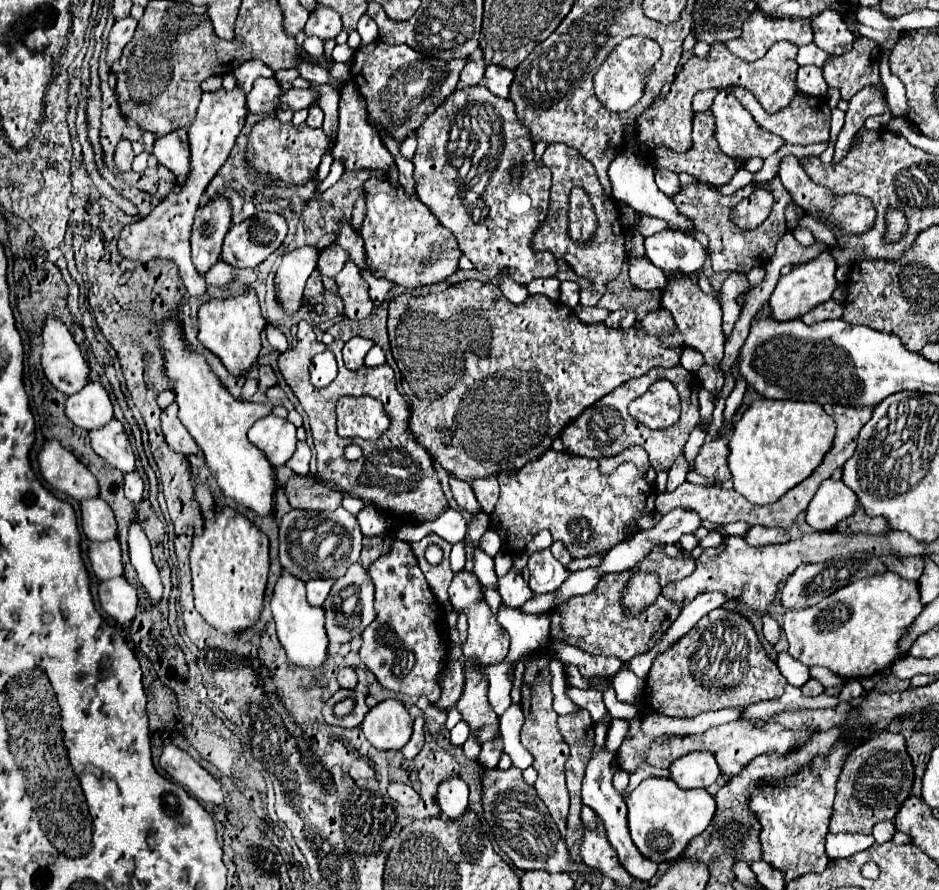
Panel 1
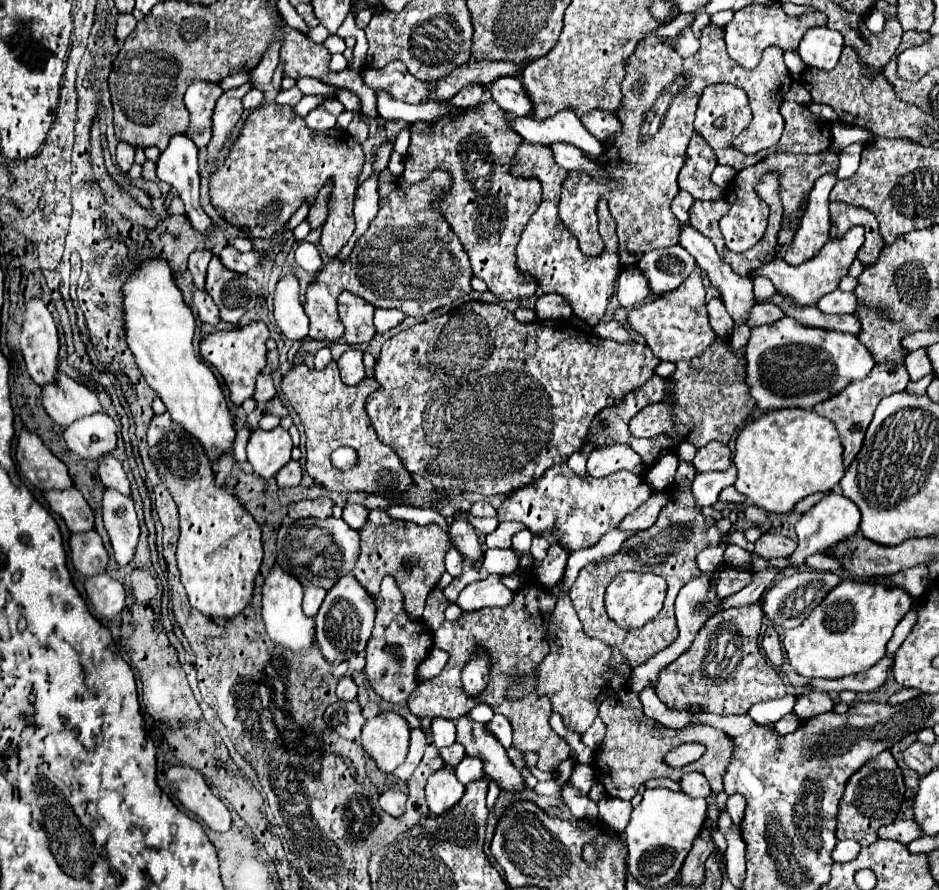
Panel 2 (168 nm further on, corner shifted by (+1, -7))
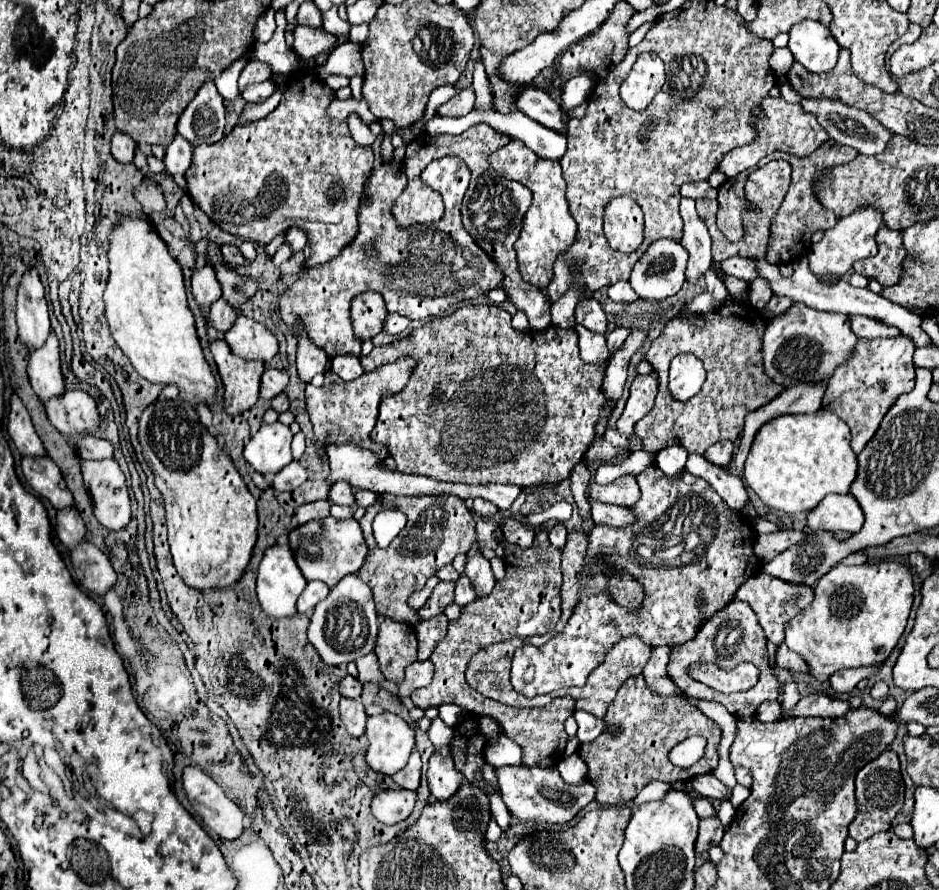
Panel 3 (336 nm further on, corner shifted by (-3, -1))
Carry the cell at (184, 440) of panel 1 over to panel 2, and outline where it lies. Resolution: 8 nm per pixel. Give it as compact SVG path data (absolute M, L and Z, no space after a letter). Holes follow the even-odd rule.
M155 415L147 429L149 457L179 511L177 567L191 607L209 617L235 617L251 601L263 547L261 527L235 497L233 489L217 487L211 461L193 435L177 427L171 415Z

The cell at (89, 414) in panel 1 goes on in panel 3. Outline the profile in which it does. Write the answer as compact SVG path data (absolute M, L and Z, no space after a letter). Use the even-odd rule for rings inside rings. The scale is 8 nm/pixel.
M55 333L49 335L49 341L37 351L29 355L29 379L33 385L35 395L41 401L49 401L51 397L65 395L65 377L61 373L61 357L57 353L57 337Z

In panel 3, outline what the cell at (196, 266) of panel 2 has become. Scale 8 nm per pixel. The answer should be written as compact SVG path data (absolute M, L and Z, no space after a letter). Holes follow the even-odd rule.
M207 263L199 269L195 269L191 279L191 291L203 311L203 317L209 313L209 305L221 297L221 287L217 283L217 277L213 273L213 267Z

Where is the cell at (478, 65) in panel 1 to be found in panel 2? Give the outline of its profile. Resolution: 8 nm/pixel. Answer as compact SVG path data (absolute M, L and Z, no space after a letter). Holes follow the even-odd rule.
M469 85L469 87L465 87L463 91L459 91L459 93L451 99L451 103L453 103L455 107L459 107L459 109L475 107L475 105L479 105L483 91L485 91L485 87L483 87L483 85L479 85L479 87Z

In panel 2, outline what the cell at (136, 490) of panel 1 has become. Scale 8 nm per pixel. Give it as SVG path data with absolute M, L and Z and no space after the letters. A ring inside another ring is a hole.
M105 455L105 459L99 461L99 479L105 487L113 487L125 495L129 495L129 479L121 467L121 463L113 455Z

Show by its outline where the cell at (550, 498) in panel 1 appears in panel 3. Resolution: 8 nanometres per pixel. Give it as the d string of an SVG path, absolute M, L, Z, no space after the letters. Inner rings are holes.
M633 475L619 477L609 485L593 483L589 489L589 499L601 501L601 503L611 503L611 505L633 507L639 497L641 497L641 489L639 489Z

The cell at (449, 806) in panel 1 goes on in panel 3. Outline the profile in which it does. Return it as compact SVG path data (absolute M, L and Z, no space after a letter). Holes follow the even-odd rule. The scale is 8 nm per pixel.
M441 747L431 755L429 769L427 769L427 781L429 781L431 795L439 801L445 801L453 797L453 793L457 793L459 785L463 783L463 775L455 767L449 747Z

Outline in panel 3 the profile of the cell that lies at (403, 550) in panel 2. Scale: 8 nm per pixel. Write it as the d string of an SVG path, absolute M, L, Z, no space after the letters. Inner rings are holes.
M381 495L381 501L371 505L365 517L359 521L369 555L359 569L359 579L367 583L375 597L375 607L379 615L391 617L395 621L405 621L409 625L419 623L419 613L409 607L409 597L423 589L425 583L445 565L453 561L457 553L467 553L475 539L475 517L467 505L457 497L393 497ZM385 509L399 509L407 515L405 529L391 541L389 547L379 549L373 537L373 517Z

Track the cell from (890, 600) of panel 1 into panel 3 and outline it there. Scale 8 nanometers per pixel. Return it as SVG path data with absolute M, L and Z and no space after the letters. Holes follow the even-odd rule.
M867 561L857 567L837 565L815 585L815 599L801 617L789 621L785 629L785 643L791 651L799 653L811 669L817 681L829 681L829 677L845 667L861 667L881 663L889 657L899 637L905 631L913 605L913 579L905 565L895 561Z

